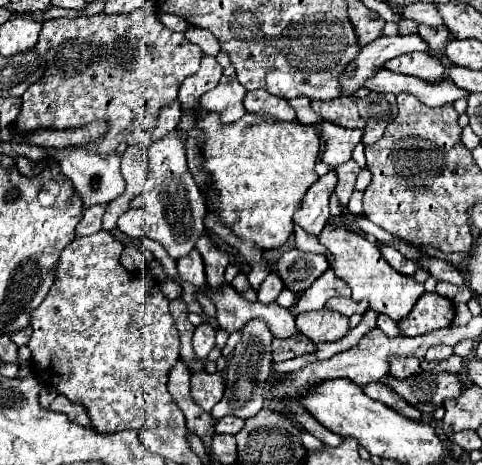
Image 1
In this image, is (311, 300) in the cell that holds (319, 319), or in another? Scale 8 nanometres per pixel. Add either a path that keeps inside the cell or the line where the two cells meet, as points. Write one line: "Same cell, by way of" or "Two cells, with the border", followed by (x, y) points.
Two cells, with the border (296, 315), (300, 314), (301, 312), (321, 310), (321, 308), (325, 307)

